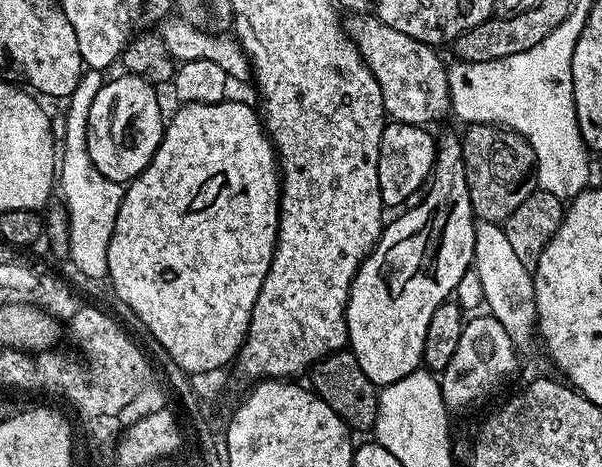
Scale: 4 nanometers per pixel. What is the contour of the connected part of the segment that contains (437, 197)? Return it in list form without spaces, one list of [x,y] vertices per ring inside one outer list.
[[[449,133],[438,138],[426,193],[419,205],[410,206],[403,211],[405,213],[384,226],[379,241],[370,255],[363,258],[350,286],[345,315],[348,346],[362,371],[376,387],[391,385],[422,366],[425,334],[433,313],[454,294],[461,276],[472,268],[474,262],[477,219],[472,211],[463,144],[458,134]]]

